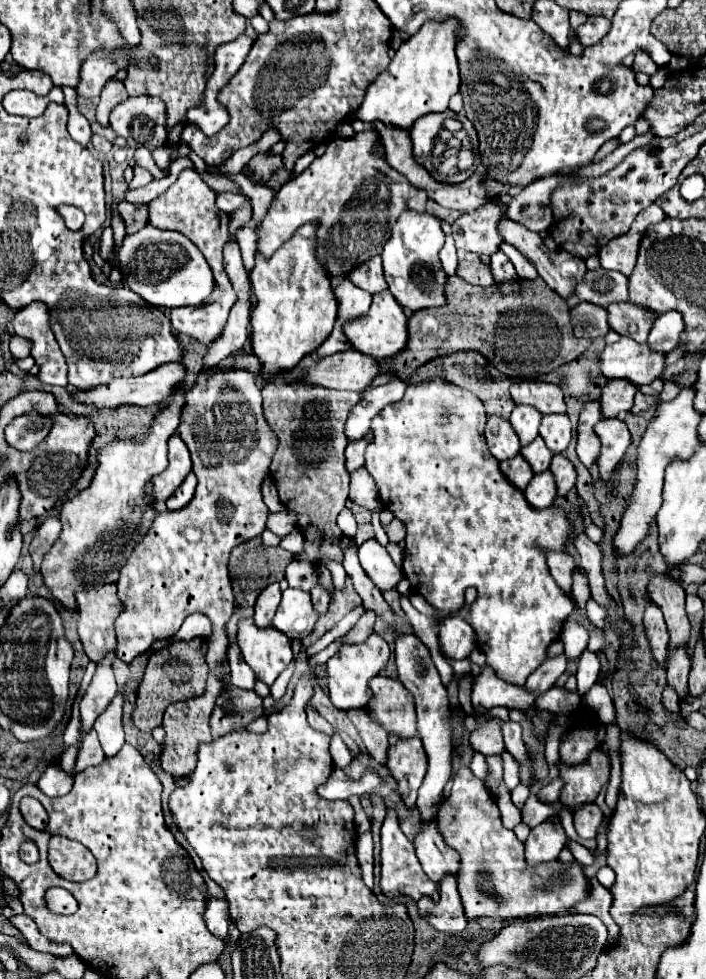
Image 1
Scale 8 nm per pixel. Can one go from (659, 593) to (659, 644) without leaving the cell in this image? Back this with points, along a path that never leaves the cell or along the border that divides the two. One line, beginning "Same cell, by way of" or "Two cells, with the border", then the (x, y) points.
Two cells, with the border (651, 602), (655, 606), (658, 606), (659, 610), (663, 613), (667, 625), (667, 630), (670, 636), (668, 647), (669, 652)

